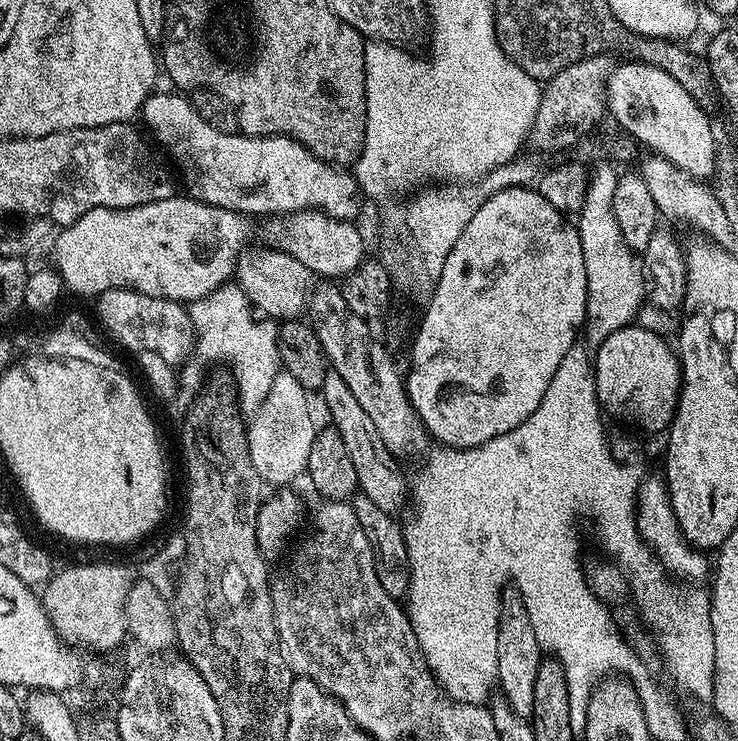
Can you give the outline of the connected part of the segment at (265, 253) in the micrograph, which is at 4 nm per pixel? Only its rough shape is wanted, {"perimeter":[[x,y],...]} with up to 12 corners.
{"perimeter":[[268,246],[241,252],[234,280],[276,322],[305,311],[306,265]]}

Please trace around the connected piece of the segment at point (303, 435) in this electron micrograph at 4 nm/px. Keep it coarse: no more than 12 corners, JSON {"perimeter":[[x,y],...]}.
{"perimeter":[[281,371],[247,423],[268,486],[305,475],[318,431],[309,389]]}

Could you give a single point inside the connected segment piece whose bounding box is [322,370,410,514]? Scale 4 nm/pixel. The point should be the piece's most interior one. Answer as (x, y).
(378, 477)

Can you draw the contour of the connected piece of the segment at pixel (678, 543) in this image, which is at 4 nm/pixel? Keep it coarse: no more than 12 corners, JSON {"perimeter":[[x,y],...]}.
{"perimeter":[[656,476],[636,491],[637,530],[677,581],[704,580],[710,560],[674,518]]}

